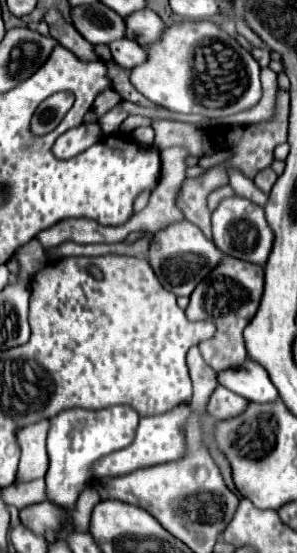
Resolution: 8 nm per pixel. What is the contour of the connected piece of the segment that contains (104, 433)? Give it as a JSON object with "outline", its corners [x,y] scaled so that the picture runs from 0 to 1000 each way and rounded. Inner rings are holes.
{"outline":[[[367,736],[347,743],[232,740],[185,750],[172,758],[172,776],[158,790],[158,819],[165,819],[165,852],[152,859],[158,906],[199,910],[199,917],[246,917],[279,881],[293,881],[306,870],[313,837],[380,816],[441,805],[461,765],[468,750],[441,736]]]}

